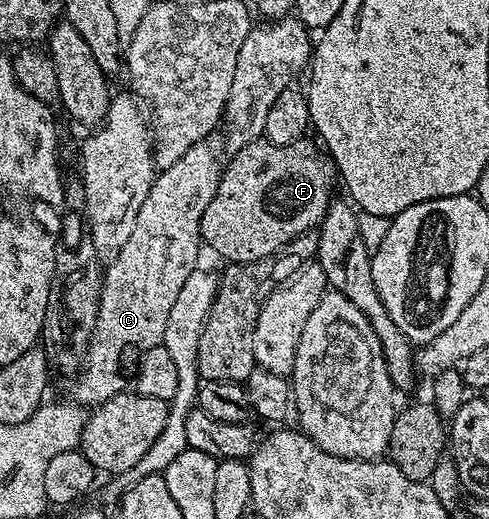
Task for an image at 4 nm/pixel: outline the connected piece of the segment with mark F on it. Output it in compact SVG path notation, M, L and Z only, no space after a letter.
M266 140L248 142L233 158L224 163L219 188L207 204L201 221L201 241L209 246L226 263L259 262L272 259L276 250L284 251L295 236L316 231L330 202L334 201L333 185L338 185L339 175L328 153L316 150L308 140L280 146Z

